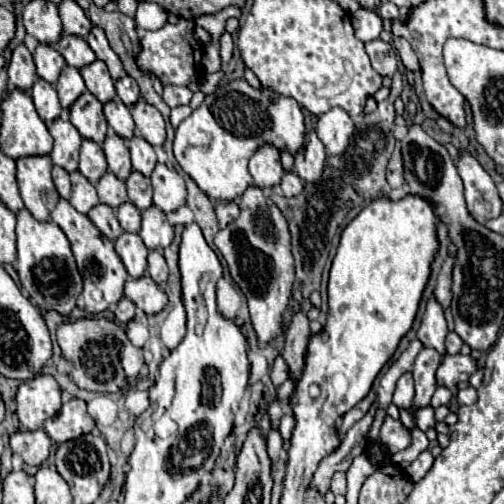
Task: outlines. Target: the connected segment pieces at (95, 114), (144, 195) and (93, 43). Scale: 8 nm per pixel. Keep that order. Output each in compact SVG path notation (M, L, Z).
M88 91L70 107L70 121L84 139L90 139L98 145L104 143L108 133L108 123L102 113L102 103L94 99Z
M132 171L130 177L128 177L128 181L126 181L126 187L128 187L130 201L140 211L146 211L146 207L152 205L152 187L150 187L150 179L148 177L144 177L138 171Z
M92 27L92 31L90 31L90 35L86 37L86 41L88 41L88 45L92 47L92 51L96 53L96 57L108 65L112 79L120 79L120 77L124 75L124 69L122 69L122 63L120 63L118 55L110 49L104 31L98 29L98 27Z

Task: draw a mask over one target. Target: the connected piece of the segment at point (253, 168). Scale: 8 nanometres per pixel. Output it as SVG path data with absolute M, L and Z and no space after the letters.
M260 147L250 159L250 175L254 177L254 185L260 189L272 189L282 181L282 165L280 153L274 147Z

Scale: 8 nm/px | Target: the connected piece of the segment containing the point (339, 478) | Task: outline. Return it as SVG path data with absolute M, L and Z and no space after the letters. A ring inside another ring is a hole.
M338 471L338 473L334 475L330 489L332 489L334 495L344 495L344 493L346 493L346 473L344 473L344 471Z

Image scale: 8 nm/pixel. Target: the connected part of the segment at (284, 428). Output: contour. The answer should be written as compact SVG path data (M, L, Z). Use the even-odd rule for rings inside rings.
M284 415L284 417L280 419L280 433L282 433L282 437L284 437L284 449L288 449L288 439L290 439L292 431L294 431L294 423L296 423L294 415Z

